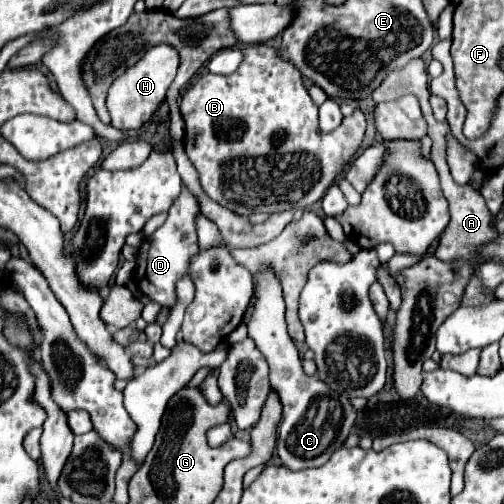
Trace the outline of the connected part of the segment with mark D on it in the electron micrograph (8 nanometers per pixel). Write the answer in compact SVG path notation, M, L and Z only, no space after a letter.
M182 186L182 192L176 198L176 202L172 204L166 222L152 236L148 236L140 246L136 270L134 270L132 278L144 294L148 294L154 302L158 302L162 306L174 304L174 298L176 298L174 286L186 274L188 260L200 250L198 240L196 240L196 230L194 230L196 214L198 214L198 200L188 192L186 186Z

